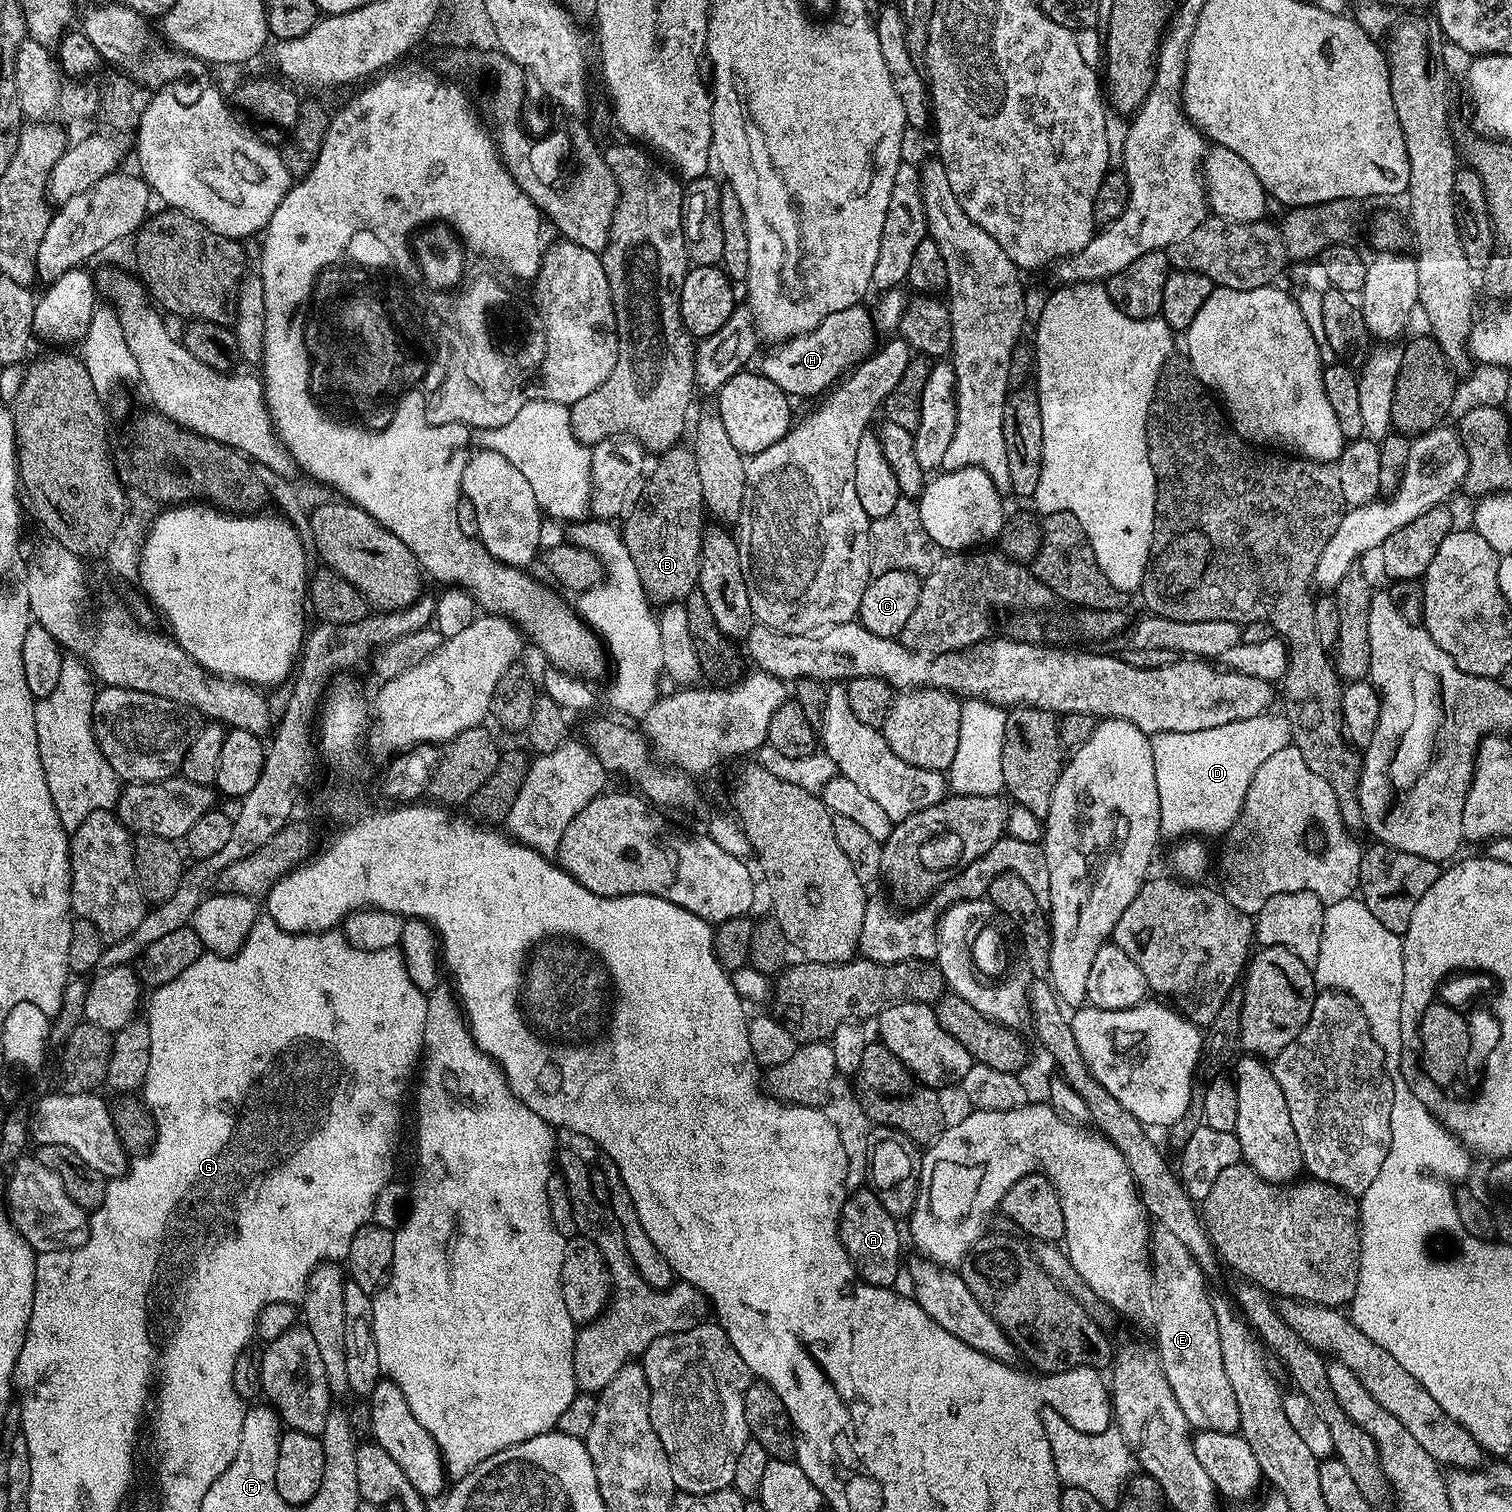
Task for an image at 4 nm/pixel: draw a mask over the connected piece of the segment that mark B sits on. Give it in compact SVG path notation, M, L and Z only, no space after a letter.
M679 444L657 457L657 464L649 469L647 476L641 483L640 501L631 505L630 511L623 517L624 530L622 537L630 557L634 560L635 569L638 570L638 577L644 592L648 595L649 601L657 605L674 604L683 602L691 592L697 591L700 579L700 546L702 543L702 531L700 526L705 518L705 505L702 496L702 486L696 470L695 456L691 447Z

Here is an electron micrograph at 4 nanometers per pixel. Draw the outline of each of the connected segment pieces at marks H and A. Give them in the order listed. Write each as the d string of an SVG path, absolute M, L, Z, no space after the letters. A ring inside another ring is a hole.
M864 306L847 308L830 314L813 332L793 336L791 340L783 341L777 347L780 349L777 350L776 356L772 352L766 353L764 357L761 355L758 371L760 375L770 378L774 386L778 386L792 398L814 396L818 392L827 393L837 383L841 373L865 355L864 347L868 344L868 324L870 328L870 312L869 309L867 312Z
M871 1187L849 1191L840 1211L840 1241L861 1280L870 1286L892 1288L900 1276L900 1228L897 1217L882 1206Z

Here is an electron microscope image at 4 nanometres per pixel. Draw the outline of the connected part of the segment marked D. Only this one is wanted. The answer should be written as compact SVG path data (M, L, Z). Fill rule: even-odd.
M1265 714L1254 718L1242 718L1238 722L1226 722L1226 726L1214 726L1210 730L1193 732L1169 732L1151 737L1154 754L1154 782L1158 782L1160 803L1160 830L1165 837L1207 838L1219 837L1234 826L1246 802L1246 790L1258 774L1258 766L1274 754L1274 750L1289 747L1292 728L1282 714Z

